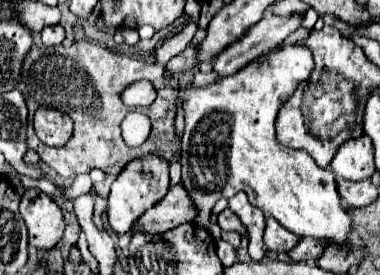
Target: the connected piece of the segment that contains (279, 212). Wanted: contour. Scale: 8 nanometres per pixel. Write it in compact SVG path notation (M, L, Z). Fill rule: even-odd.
M289 45L279 53L267 53L265 61L253 61L231 77L223 77L207 87L201 87L201 93L195 93L195 85L189 83L181 89L183 113L185 113L185 133L183 133L183 185L189 191L191 199L197 205L197 225L203 225L217 241L221 239L219 225L211 223L211 209L221 197L233 197L239 191L245 191L251 197L251 205L259 207L265 215L275 217L285 229L299 237L313 237L327 241L329 245L347 247L353 221L347 215L347 209L341 205L341 197L335 185L335 173L321 169L309 157L307 151L293 151L279 145L275 139L275 117L283 101L293 95L295 87L301 81L307 81L313 71L311 51L303 45Z

